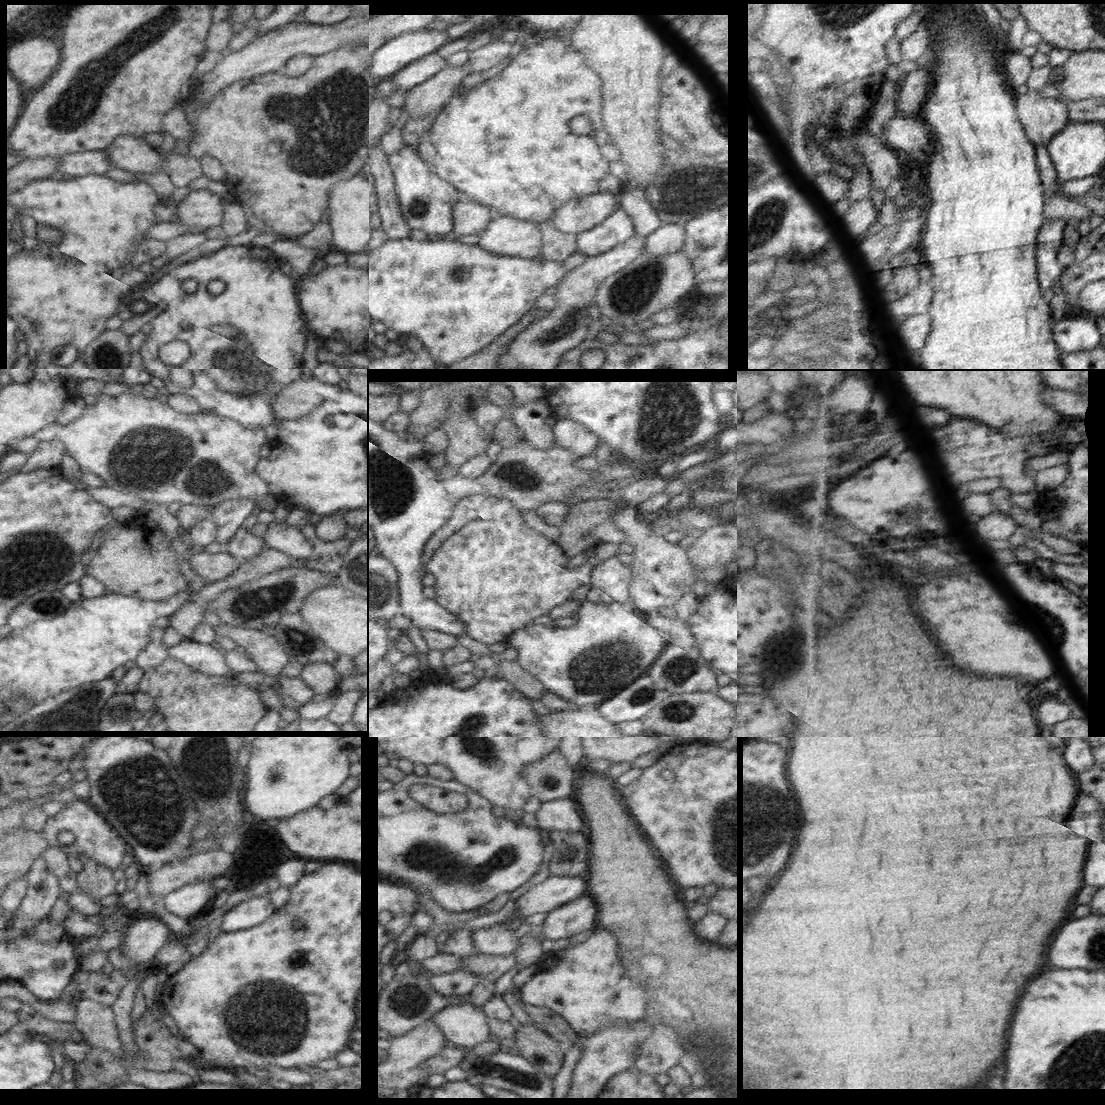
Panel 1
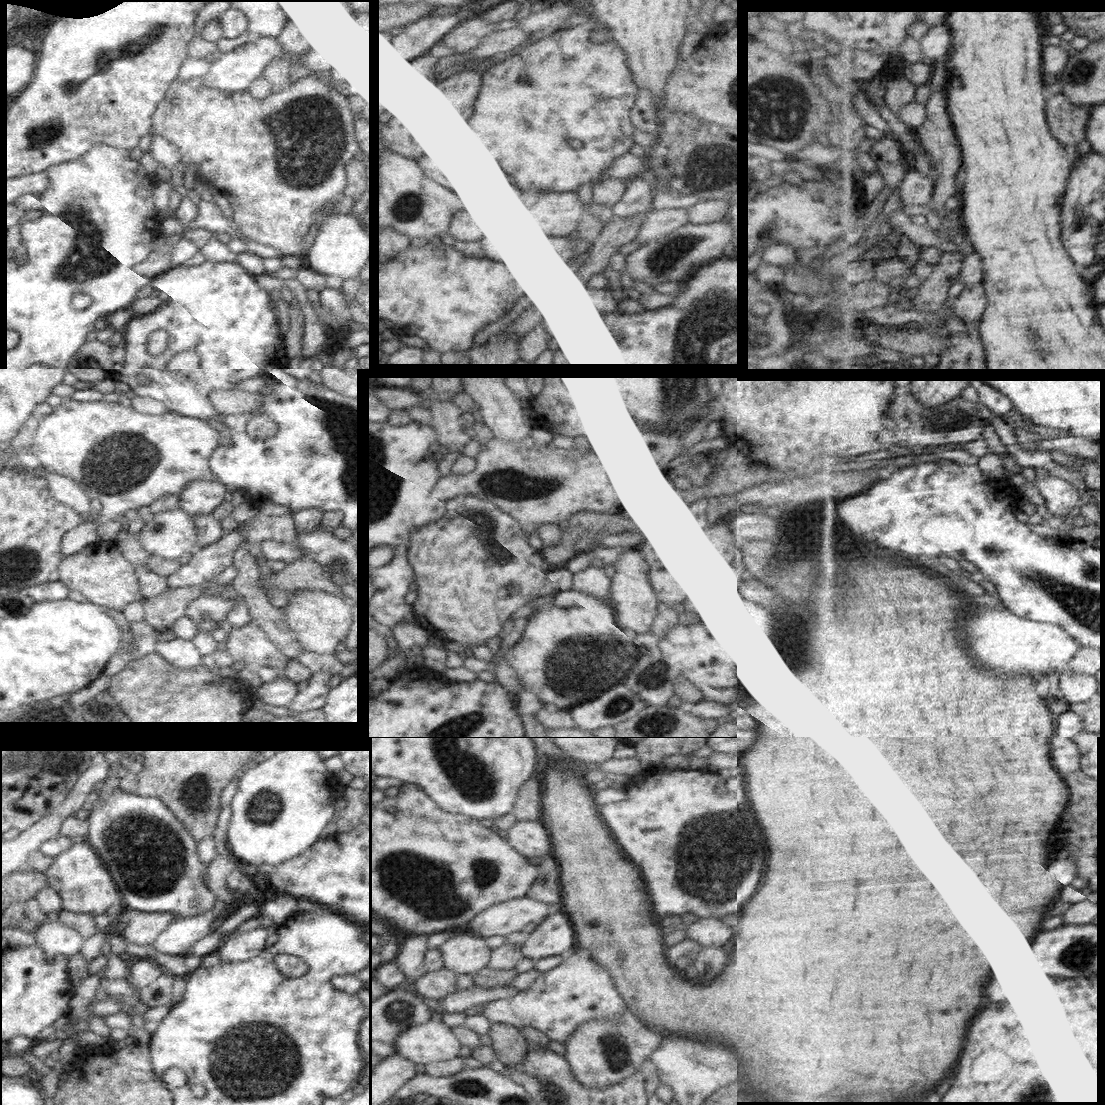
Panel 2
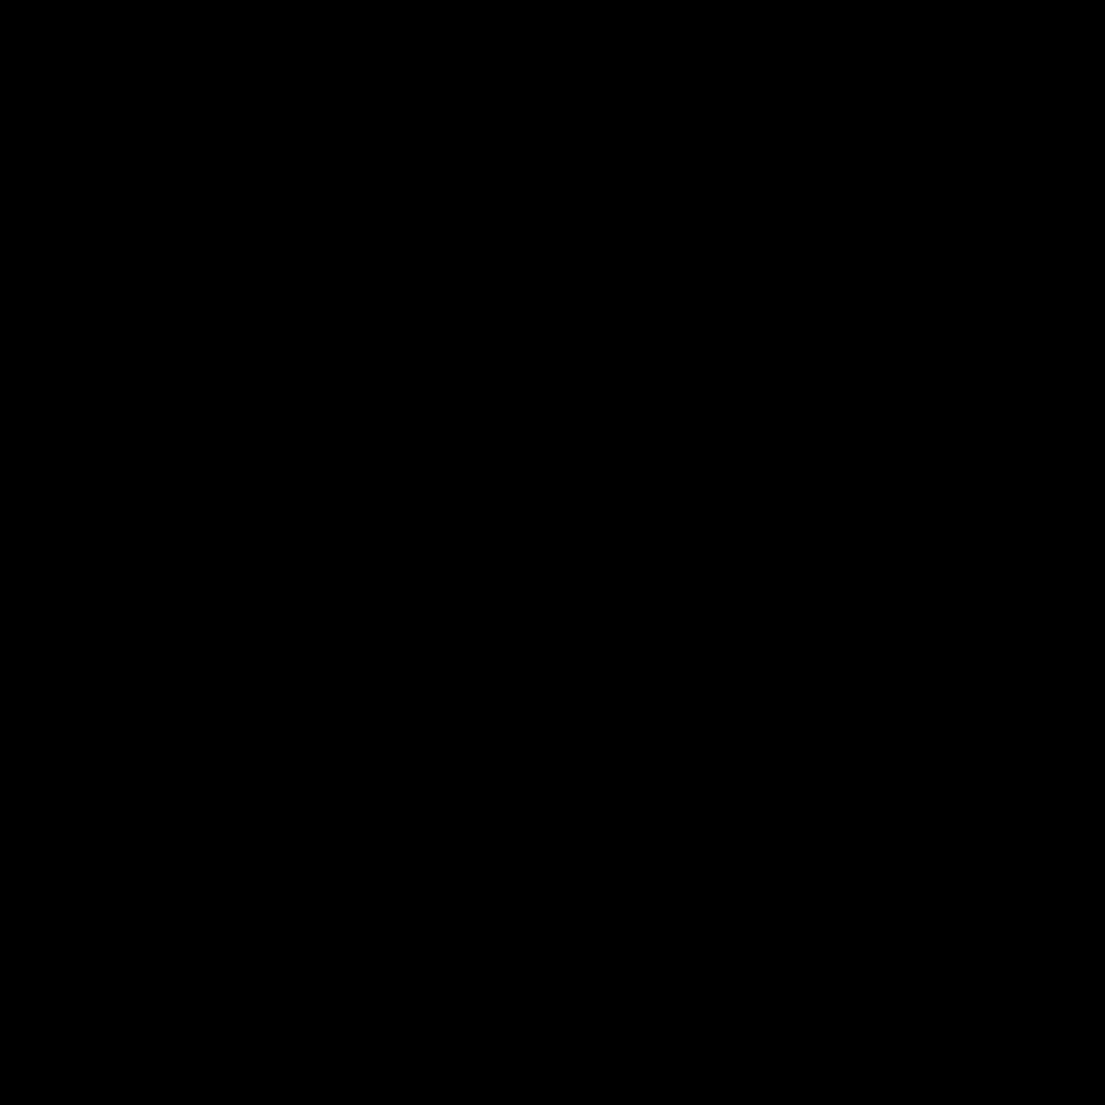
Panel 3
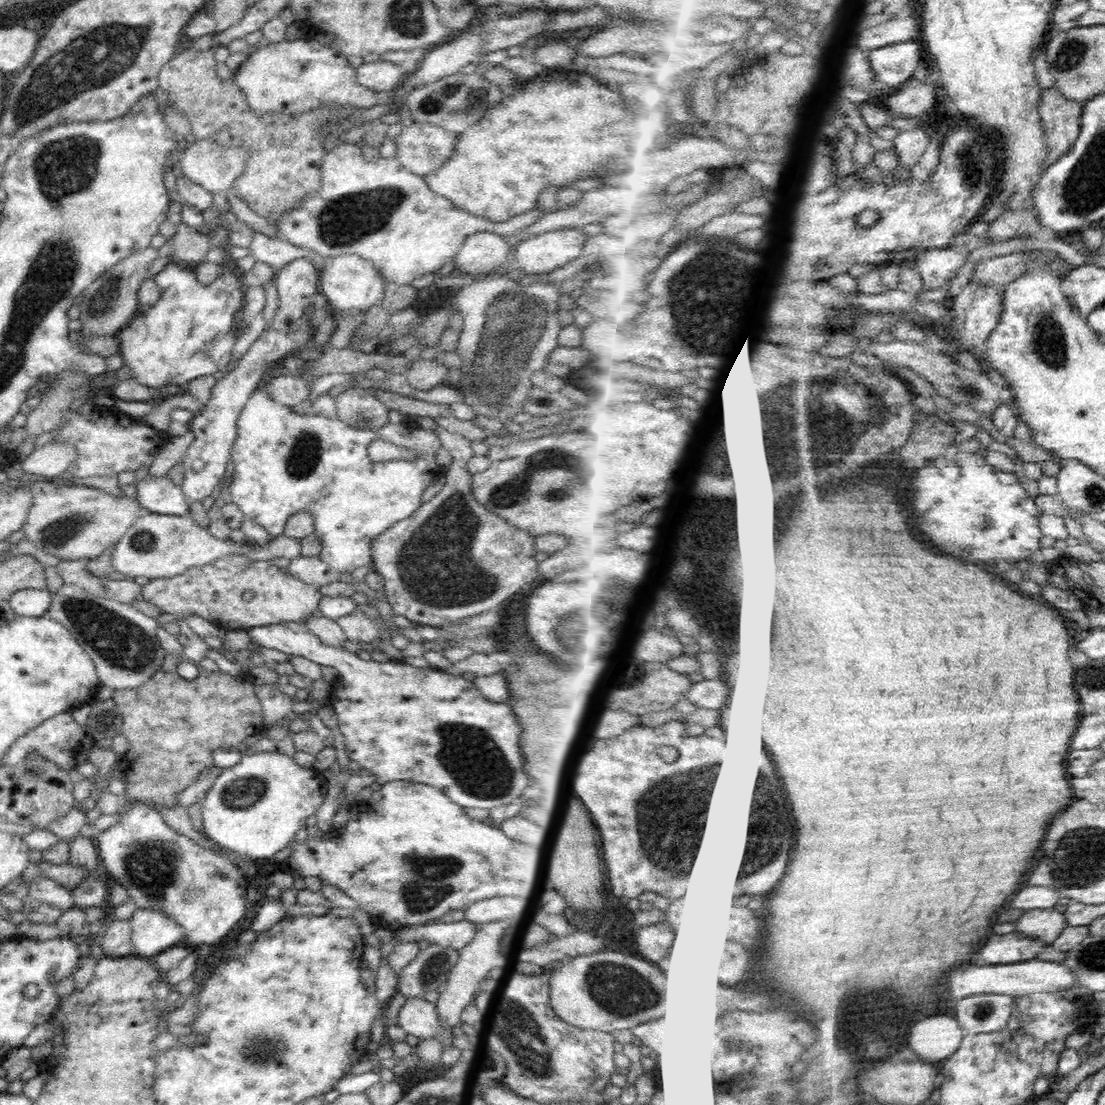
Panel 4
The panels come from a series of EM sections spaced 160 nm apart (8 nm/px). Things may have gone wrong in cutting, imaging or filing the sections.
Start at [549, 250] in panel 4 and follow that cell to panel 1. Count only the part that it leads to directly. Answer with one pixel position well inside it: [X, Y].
[506, 237]

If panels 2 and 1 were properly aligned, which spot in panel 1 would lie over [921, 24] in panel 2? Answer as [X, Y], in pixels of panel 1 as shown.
[888, 35]

